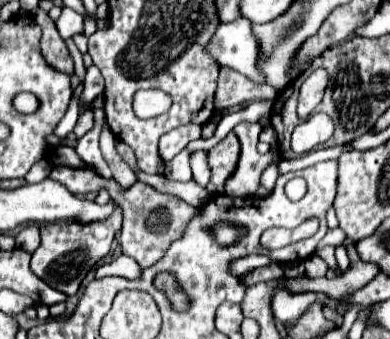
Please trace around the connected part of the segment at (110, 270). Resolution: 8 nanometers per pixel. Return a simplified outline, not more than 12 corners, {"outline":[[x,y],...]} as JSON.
{"outline":[[118,256],[112,262],[100,264],[98,278],[120,276],[128,280],[140,278],[140,266]]}

